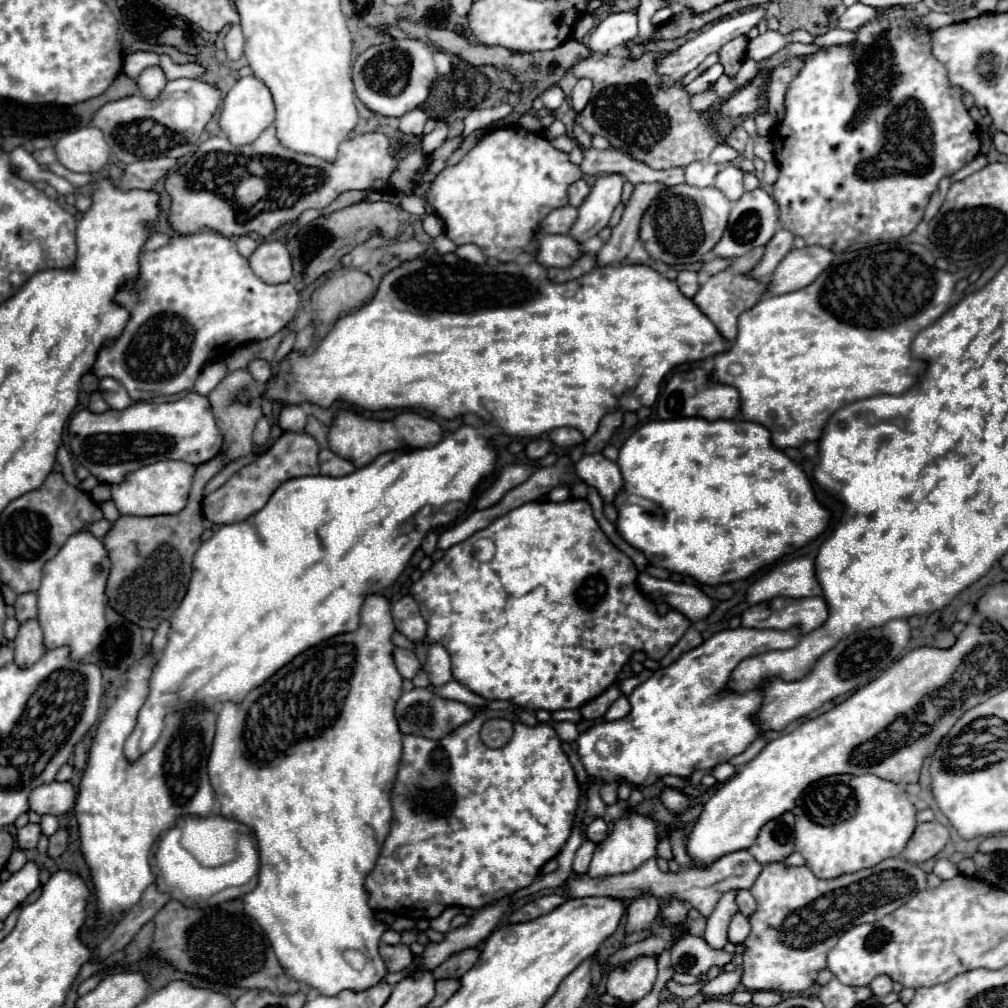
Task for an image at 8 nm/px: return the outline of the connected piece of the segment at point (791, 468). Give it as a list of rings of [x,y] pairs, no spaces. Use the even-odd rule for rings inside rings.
[[[700,417],[650,421],[650,423],[642,425],[630,439],[626,439],[626,443],[622,445],[620,455],[618,455],[618,465],[620,465],[620,473],[624,477],[624,491],[618,495],[618,499],[614,503],[616,509],[618,509],[616,527],[618,527],[620,535],[632,547],[638,547],[652,561],[652,565],[674,571],[674,573],[680,573],[680,575],[694,577],[698,583],[724,585],[724,583],[730,583],[730,581],[734,583],[734,581],[740,581],[740,579],[748,579],[754,573],[758,573],[762,567],[772,565],[774,561],[788,555],[790,551],[796,551],[796,549],[812,543],[820,533],[824,533],[824,529],[828,525],[828,519],[830,519],[830,513],[816,499],[812,483],[808,481],[802,465],[792,461],[778,447],[774,447],[772,439],[770,439],[770,431],[760,423],[752,423],[752,421],[744,421],[744,419],[704,421]]]

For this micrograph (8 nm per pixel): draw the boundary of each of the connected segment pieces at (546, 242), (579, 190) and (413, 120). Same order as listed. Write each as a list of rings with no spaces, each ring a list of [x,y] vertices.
[[[542,233],[542,237],[538,237],[536,261],[540,261],[544,267],[572,267],[582,253],[582,245],[570,235],[552,237]]]
[[[580,179],[580,181],[572,183],[572,185],[570,185],[570,189],[568,189],[570,205],[572,205],[572,207],[580,207],[580,205],[582,205],[582,201],[588,197],[590,189],[592,189],[592,187],[590,187],[584,179]]]
[[[414,109],[404,117],[400,117],[400,131],[410,135],[422,135],[426,121],[428,121],[428,115],[422,109]]]

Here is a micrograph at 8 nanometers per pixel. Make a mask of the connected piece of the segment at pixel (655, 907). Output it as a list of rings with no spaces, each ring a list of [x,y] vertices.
[[[638,897],[628,905],[626,911],[626,933],[638,933],[652,925],[652,921],[660,915],[662,903],[656,897]]]

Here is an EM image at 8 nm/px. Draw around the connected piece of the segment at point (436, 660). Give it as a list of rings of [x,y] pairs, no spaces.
[[[426,643],[426,649],[428,649],[428,661],[424,665],[424,671],[434,687],[442,687],[448,681],[452,681],[450,655],[440,643]]]

